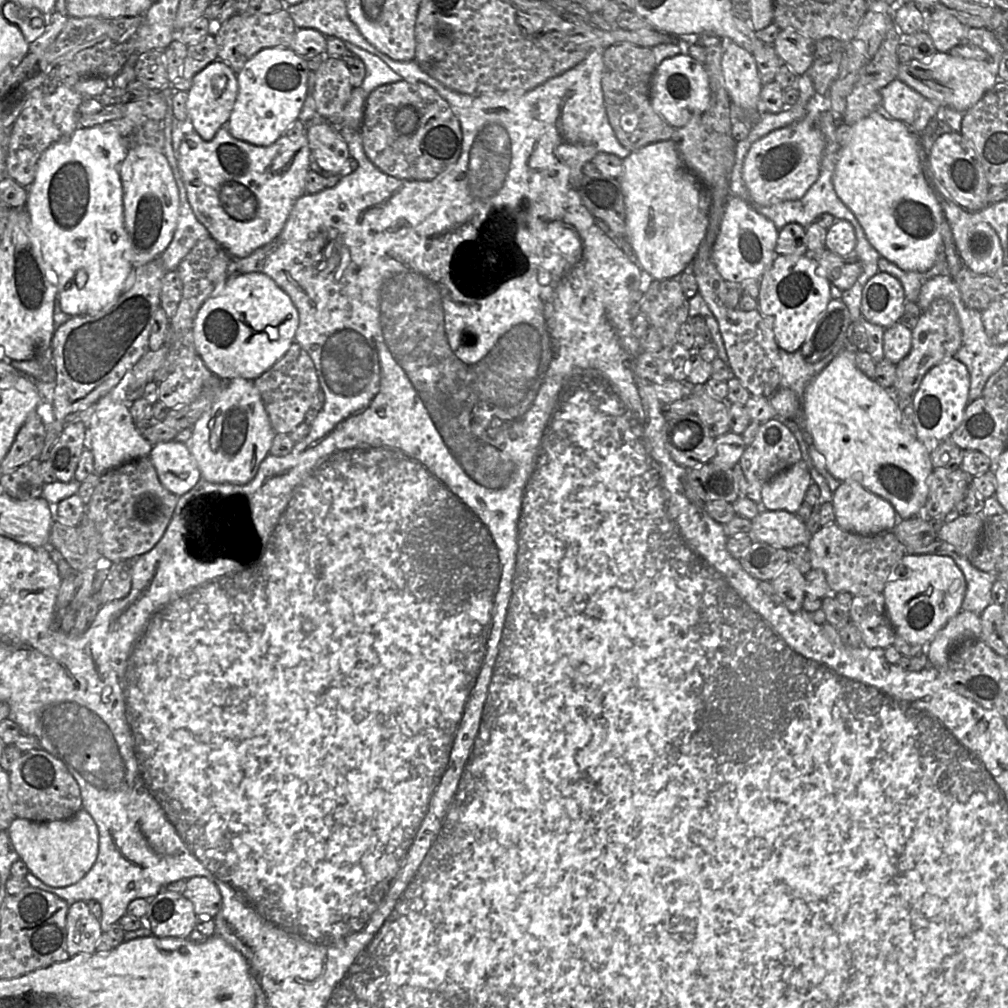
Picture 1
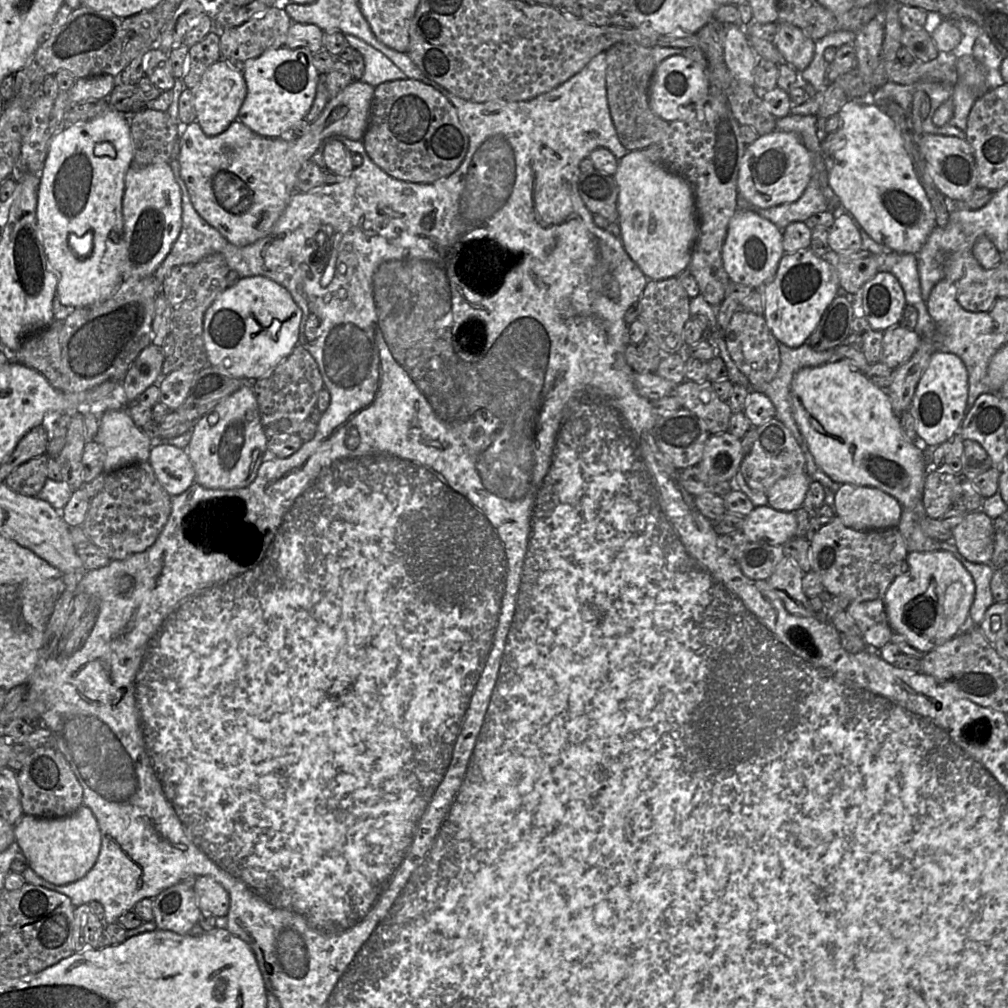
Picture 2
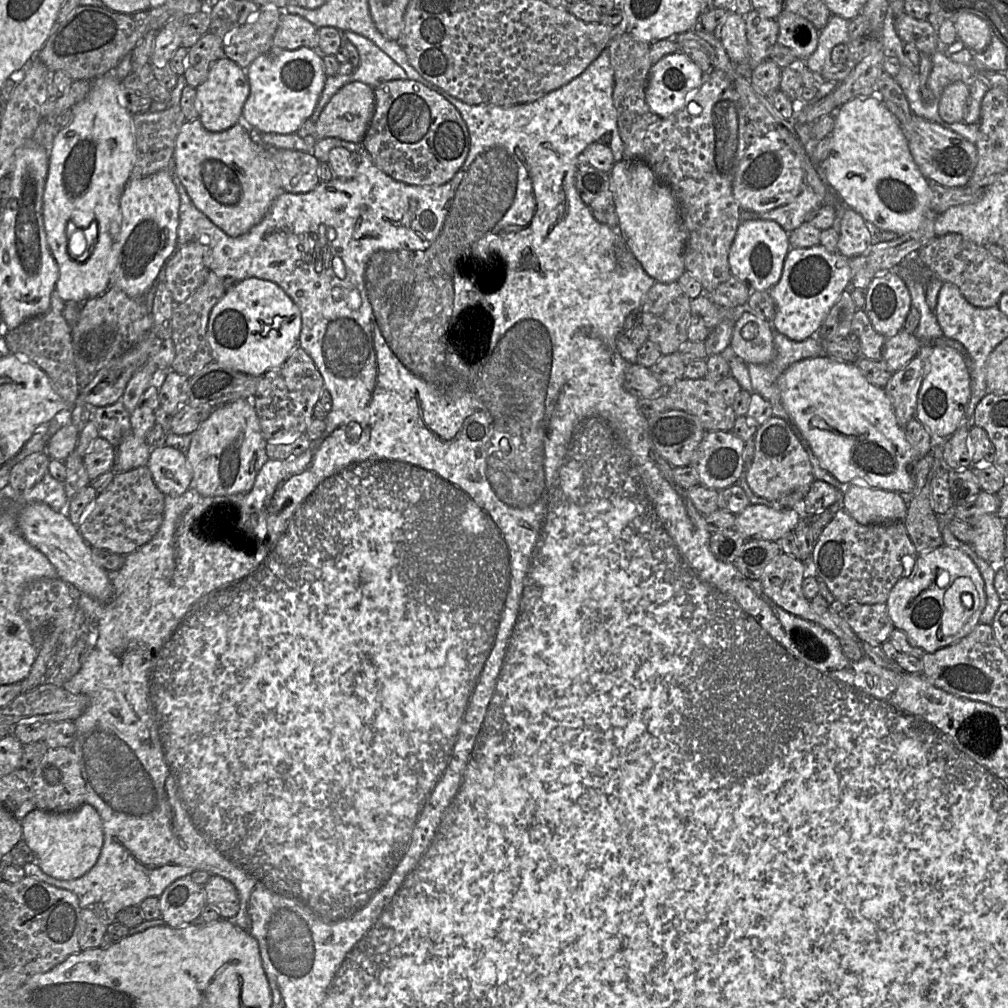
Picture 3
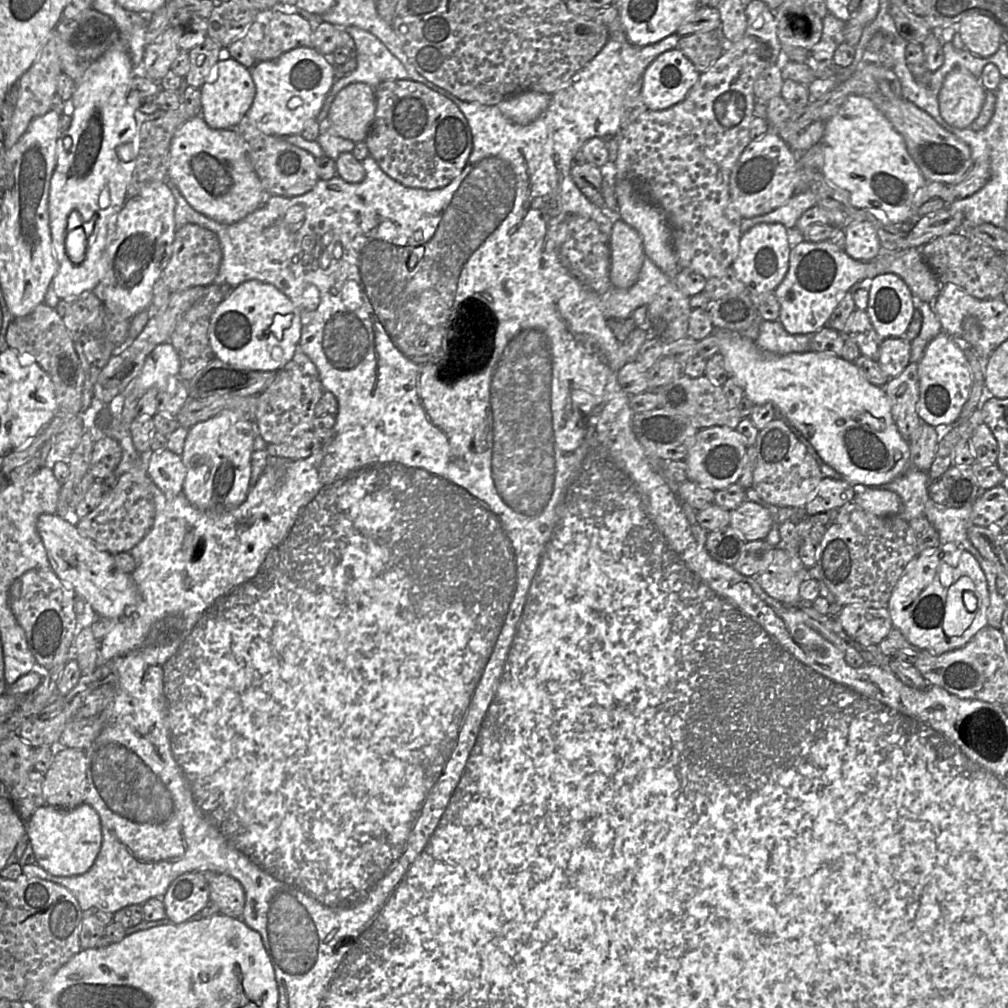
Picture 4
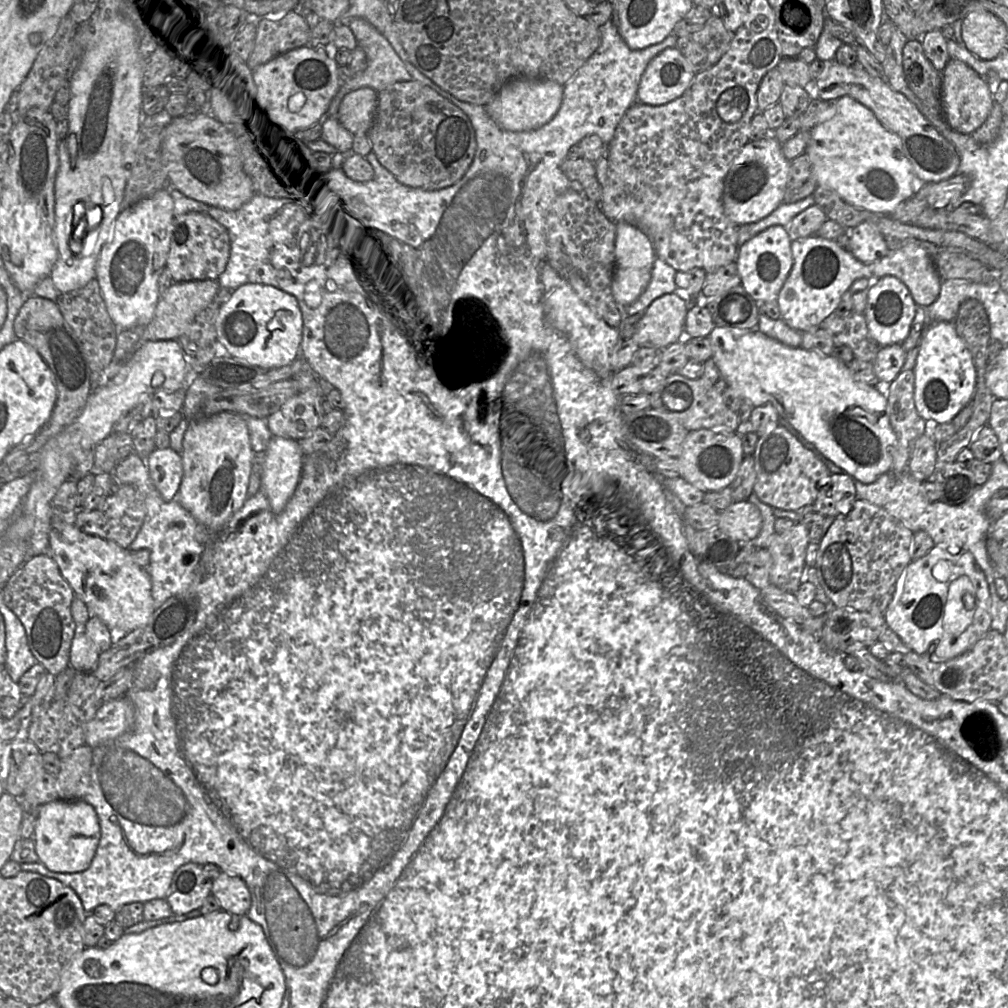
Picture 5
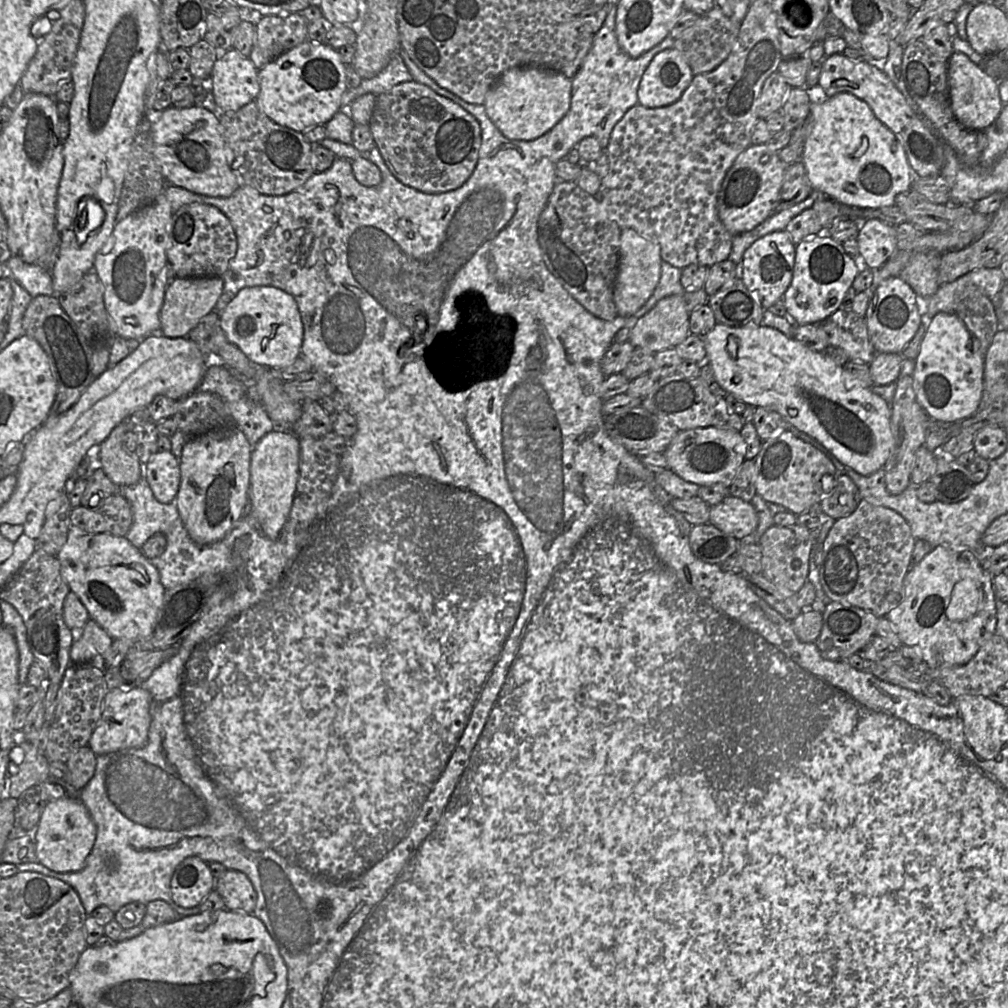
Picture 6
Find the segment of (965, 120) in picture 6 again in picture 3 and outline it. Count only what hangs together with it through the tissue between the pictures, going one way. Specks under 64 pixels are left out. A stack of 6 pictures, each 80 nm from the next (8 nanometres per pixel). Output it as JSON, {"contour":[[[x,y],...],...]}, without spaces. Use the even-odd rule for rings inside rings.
{"contour":[[[962,81],[947,85],[941,95],[938,113],[944,122],[949,124],[962,122],[967,114],[970,102],[970,91]]]}

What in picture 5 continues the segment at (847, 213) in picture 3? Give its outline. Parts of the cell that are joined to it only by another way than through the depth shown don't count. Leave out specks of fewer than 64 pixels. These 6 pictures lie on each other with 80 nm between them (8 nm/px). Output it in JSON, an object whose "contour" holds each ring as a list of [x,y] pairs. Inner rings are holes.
{"contour":[[[864,221],[849,230],[850,253],[860,262],[872,263],[890,251],[877,226]]]}

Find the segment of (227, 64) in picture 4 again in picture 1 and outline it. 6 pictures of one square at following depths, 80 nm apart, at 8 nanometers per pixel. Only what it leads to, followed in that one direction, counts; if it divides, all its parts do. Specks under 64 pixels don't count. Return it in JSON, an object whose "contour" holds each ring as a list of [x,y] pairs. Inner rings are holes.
{"contour":[[[215,60],[198,72],[188,91],[186,109],[188,126],[205,141],[211,141],[217,131],[225,126],[238,95],[237,74],[221,60]]]}

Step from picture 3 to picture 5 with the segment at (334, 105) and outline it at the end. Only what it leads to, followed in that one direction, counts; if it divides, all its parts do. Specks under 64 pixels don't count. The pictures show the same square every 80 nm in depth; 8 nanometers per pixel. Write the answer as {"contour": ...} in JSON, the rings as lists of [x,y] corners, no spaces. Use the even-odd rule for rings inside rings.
{"contour":[[[361,87],[341,100],[336,118],[352,135],[367,135],[377,108],[377,92]]]}

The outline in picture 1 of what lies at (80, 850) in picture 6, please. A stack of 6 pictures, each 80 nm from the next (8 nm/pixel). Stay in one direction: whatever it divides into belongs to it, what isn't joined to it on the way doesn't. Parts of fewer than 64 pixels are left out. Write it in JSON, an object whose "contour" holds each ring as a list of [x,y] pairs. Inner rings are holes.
{"contour":[[[83,808],[67,820],[34,822],[15,818],[6,832],[29,871],[51,887],[77,883],[91,870],[98,856],[98,827],[92,815]]]}

